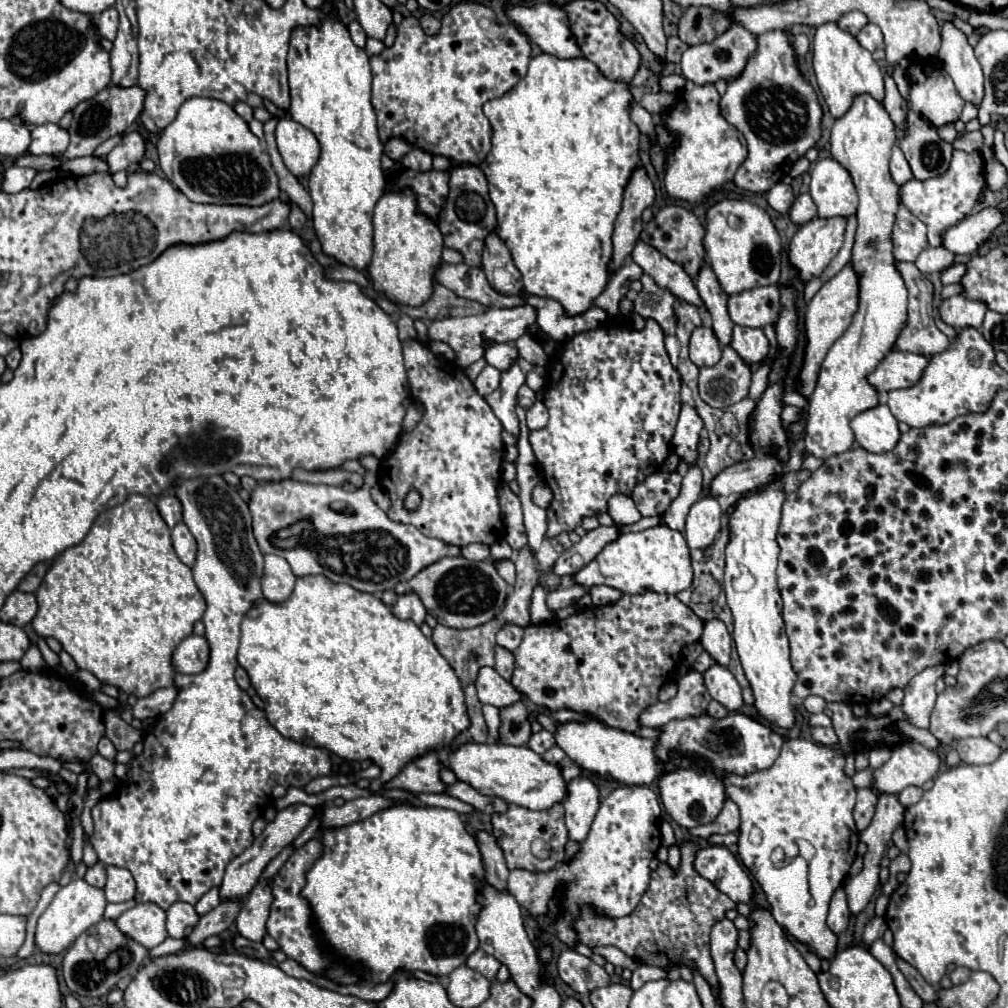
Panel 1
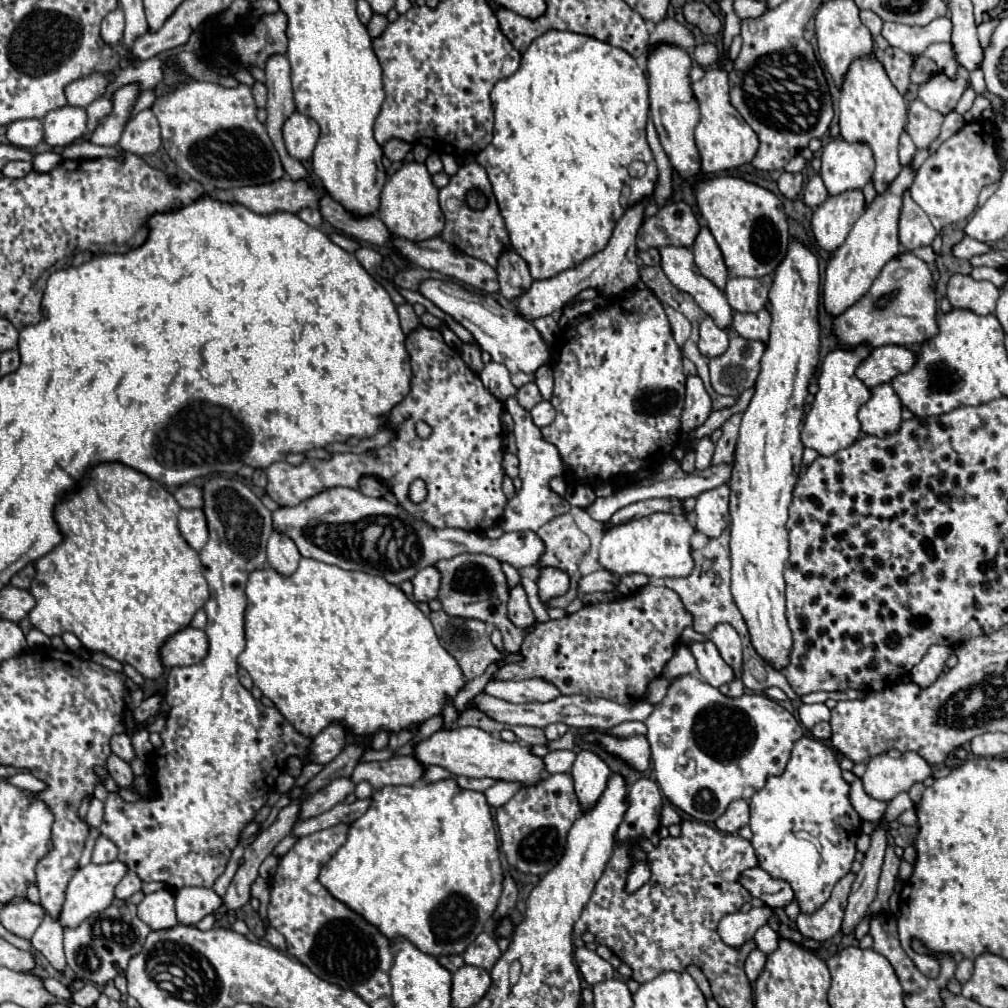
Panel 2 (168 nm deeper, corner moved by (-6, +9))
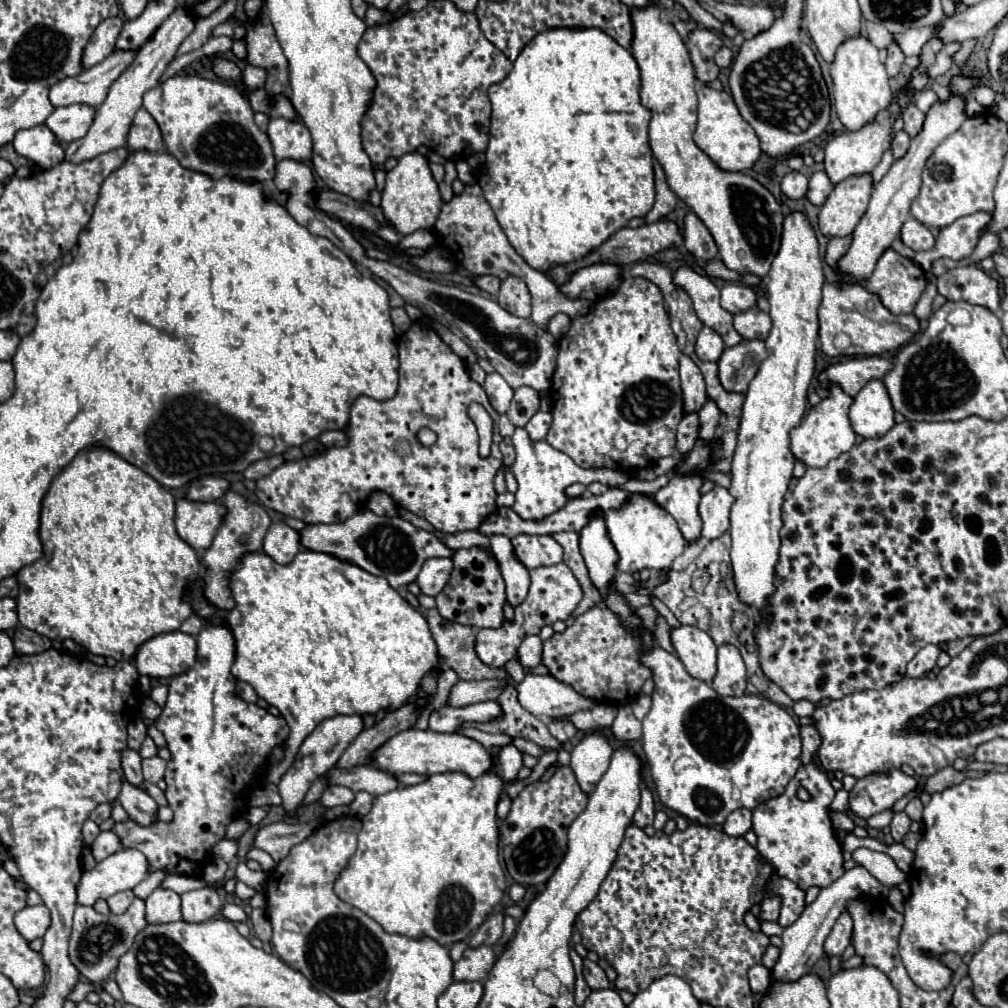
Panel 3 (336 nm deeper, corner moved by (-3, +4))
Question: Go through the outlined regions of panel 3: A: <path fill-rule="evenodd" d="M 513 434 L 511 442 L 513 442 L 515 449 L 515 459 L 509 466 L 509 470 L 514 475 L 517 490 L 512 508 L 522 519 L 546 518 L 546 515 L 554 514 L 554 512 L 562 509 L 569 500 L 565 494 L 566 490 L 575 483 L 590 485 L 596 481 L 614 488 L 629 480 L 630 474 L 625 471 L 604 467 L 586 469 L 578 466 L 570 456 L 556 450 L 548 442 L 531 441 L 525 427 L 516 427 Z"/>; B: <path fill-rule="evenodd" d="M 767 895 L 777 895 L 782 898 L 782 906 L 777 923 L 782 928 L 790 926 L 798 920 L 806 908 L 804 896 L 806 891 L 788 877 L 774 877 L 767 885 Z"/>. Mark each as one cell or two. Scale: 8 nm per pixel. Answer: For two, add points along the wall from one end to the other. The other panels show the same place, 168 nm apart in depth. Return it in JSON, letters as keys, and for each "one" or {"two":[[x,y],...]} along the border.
{"A":"one","B":"one"}

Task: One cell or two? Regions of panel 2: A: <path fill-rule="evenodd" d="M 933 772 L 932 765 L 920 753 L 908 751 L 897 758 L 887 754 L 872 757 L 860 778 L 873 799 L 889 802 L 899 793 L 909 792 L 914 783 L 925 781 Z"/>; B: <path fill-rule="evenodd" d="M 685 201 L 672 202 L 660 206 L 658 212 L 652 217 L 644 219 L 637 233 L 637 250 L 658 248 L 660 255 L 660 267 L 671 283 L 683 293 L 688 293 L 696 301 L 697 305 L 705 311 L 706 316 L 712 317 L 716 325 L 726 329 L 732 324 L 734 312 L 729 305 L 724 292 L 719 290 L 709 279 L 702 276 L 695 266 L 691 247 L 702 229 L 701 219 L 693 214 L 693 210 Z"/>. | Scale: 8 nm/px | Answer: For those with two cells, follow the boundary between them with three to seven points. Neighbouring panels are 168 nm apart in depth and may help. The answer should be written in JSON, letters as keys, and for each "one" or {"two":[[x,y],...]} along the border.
{"A":"one","B":{"two":[[658,248],[664,245],[686,246],[690,248]]}}

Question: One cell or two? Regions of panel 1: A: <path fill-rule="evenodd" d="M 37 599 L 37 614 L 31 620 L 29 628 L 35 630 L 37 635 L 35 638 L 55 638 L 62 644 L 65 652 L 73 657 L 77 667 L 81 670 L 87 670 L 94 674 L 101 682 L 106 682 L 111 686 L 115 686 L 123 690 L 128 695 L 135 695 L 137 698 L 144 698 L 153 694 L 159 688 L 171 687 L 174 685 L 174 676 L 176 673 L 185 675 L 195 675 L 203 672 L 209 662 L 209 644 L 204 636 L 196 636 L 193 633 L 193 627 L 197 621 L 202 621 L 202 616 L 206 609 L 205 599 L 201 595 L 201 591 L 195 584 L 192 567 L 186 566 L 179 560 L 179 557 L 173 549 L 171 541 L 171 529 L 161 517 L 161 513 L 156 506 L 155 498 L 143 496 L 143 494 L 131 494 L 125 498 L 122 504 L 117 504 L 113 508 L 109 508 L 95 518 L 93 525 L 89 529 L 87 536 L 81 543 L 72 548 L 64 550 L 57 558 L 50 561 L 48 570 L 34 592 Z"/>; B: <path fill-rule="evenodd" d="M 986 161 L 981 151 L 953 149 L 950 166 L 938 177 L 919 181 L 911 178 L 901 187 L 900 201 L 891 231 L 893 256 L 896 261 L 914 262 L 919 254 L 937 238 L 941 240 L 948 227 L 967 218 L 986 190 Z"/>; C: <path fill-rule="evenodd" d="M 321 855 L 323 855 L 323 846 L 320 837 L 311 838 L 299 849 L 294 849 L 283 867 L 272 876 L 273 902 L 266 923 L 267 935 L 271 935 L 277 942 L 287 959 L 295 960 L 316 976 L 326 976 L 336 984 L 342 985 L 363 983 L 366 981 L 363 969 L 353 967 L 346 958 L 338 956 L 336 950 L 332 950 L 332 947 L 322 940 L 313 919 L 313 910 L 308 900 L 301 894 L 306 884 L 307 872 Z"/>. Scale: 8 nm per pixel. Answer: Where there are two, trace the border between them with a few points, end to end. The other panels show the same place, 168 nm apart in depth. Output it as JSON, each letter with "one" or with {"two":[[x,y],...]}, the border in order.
{"A":{"two":[[192,633],[187,635],[170,655],[170,664],[176,672]]},"B":{"two":[[899,201],[925,226],[929,242]]},"C":"one"}

